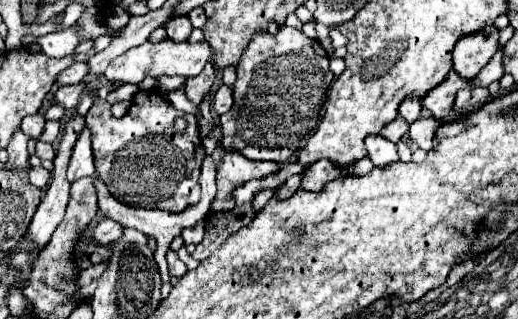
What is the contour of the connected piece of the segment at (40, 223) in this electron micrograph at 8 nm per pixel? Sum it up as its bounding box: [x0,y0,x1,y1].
[25,116,85,248]

